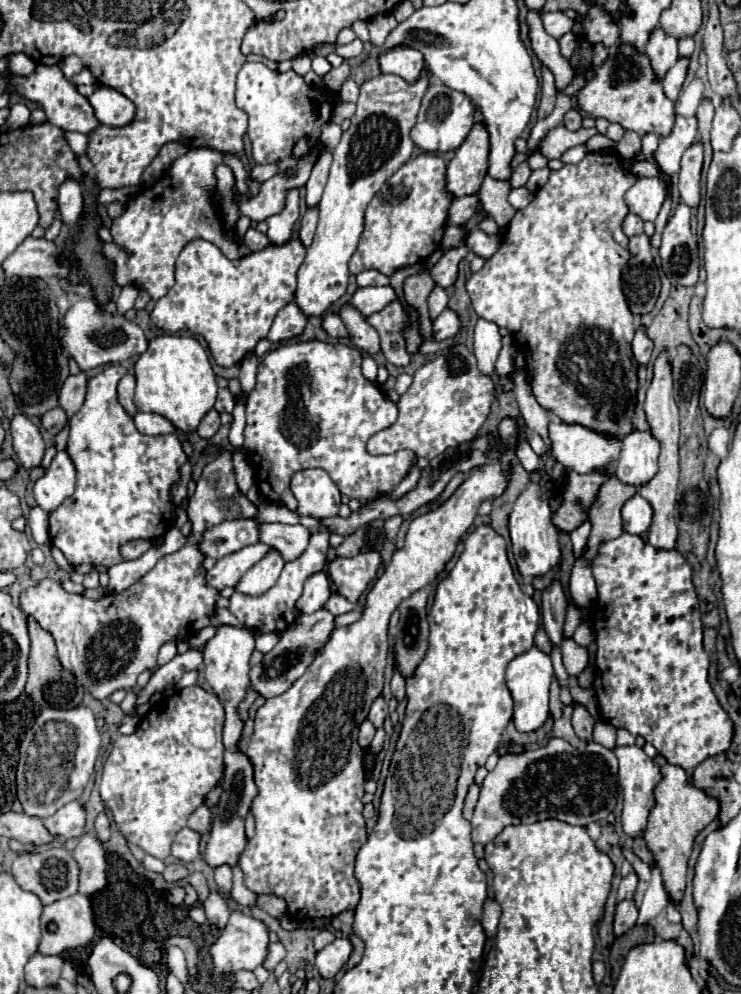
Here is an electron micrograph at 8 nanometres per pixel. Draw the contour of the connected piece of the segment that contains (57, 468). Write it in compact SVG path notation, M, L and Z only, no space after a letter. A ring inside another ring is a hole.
M58 452L46 474L34 484L36 504L46 514L50 514L74 492L74 486L76 486L74 464L66 452Z

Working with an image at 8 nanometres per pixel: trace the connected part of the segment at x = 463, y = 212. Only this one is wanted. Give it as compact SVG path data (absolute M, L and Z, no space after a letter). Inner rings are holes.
M454 198L450 214L448 214L448 224L452 226L466 224L474 216L478 202L480 202L478 198Z

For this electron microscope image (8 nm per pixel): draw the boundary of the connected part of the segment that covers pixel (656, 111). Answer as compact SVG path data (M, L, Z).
M618 44L614 54L596 70L586 72L588 84L578 92L578 106L594 118L606 118L608 122L620 124L624 130L632 130L638 136L658 134L668 136L674 126L674 104L664 96L662 84L656 80L648 56L628 48L628 44Z

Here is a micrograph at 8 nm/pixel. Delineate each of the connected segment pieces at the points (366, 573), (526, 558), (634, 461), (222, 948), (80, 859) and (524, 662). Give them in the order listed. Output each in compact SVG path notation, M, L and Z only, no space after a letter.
M364 552L354 558L336 558L334 562L326 564L326 570L332 582L336 584L338 594L342 594L354 604L366 592L368 584L376 578L378 568L380 568L378 552Z
M530 482L526 486L526 490L514 502L514 508L510 514L510 538L518 572L524 578L526 576L530 576L530 578L544 576L550 570L554 570L560 562L558 530L554 528L550 514L552 514L552 510L550 510L548 498L546 498L546 494L538 482Z
M634 430L622 442L614 476L622 484L640 488L654 478L658 470L658 454L660 454L660 444L652 440L652 434Z
M234 910L230 914L230 920L228 920L224 932L210 948L212 974L214 976L234 976L240 970L254 970L256 966L260 966L266 960L266 954L268 954L266 946L268 946L268 928L260 920Z
M84 834L72 852L80 866L80 894L94 896L106 886L106 854L94 834Z
M536 646L530 648L528 652L516 656L508 664L506 684L508 684L508 690L510 690L512 700L514 700L512 722L514 722L514 728L518 732L534 732L546 722L546 718L548 718L548 688L550 688L552 676L554 676L554 670L552 670L550 656L540 652Z

